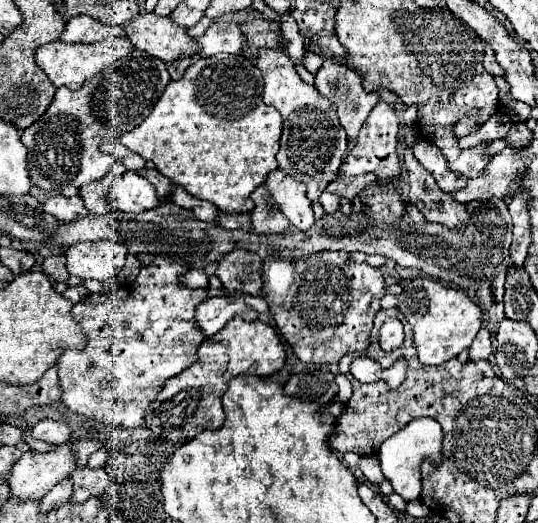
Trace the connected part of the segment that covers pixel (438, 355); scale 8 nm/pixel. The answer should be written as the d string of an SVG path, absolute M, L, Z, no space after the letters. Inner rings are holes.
M413 279L399 295L399 311L407 317L413 329L415 347L423 365L441 365L469 349L483 323L479 305L475 305L463 291L431 279Z

